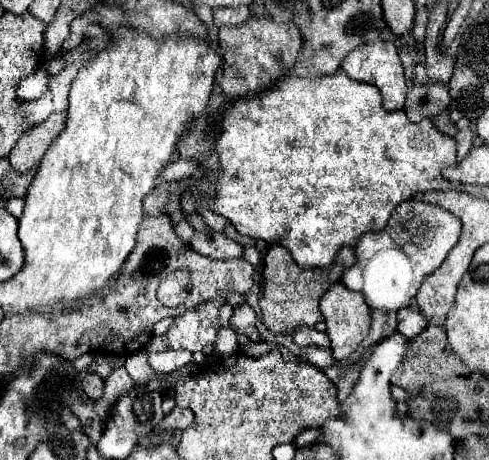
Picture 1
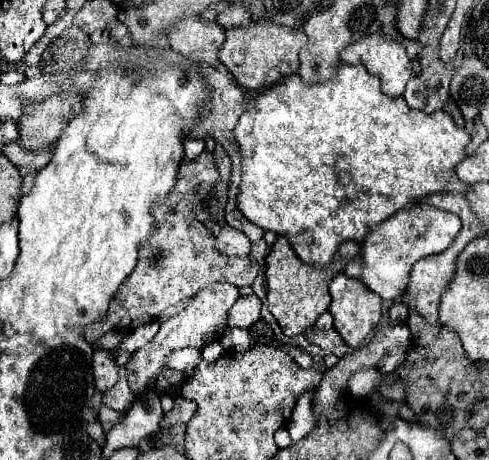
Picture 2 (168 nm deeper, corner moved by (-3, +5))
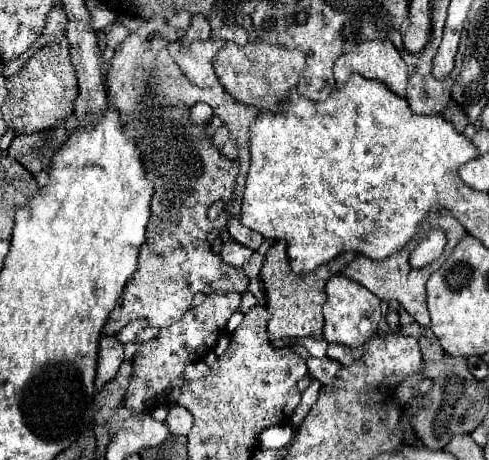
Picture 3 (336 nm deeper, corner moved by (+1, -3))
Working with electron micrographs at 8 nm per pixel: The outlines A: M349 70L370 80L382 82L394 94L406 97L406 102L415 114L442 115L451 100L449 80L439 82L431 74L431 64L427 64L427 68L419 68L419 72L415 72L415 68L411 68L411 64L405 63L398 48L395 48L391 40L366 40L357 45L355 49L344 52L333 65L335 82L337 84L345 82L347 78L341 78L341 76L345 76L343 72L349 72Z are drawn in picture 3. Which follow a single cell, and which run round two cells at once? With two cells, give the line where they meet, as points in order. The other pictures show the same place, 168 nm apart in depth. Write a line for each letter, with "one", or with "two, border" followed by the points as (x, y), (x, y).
A: two, border (407, 64), (407, 80), (406, 96)

